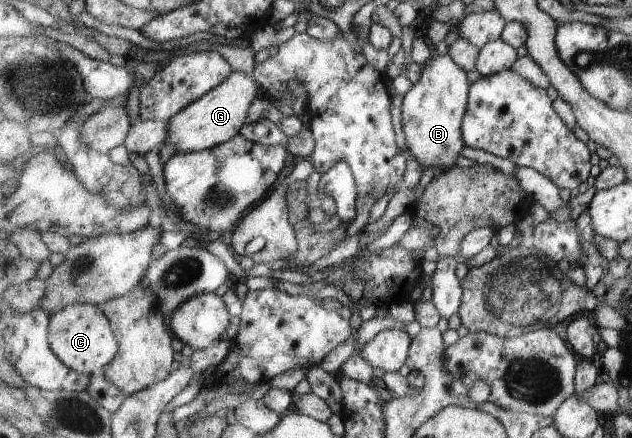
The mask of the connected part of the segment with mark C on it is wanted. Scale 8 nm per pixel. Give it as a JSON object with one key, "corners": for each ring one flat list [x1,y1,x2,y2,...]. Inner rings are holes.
{"corners":[[73,304,51,316,49,343,60,360,79,373,94,374,109,365,119,352,119,340,111,320,102,307,91,304]]}

